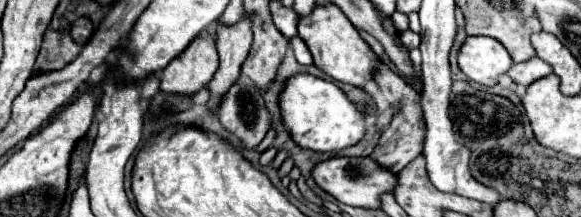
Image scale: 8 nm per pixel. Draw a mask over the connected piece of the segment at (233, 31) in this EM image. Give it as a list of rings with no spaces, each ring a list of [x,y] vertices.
[[[242,17],[234,25],[224,25],[216,21],[216,49],[220,55],[220,67],[214,75],[214,79],[208,83],[208,89],[212,93],[212,99],[208,101],[208,107],[216,111],[220,97],[230,89],[230,85],[240,75],[240,65],[244,63],[250,45],[252,45],[252,19]]]

